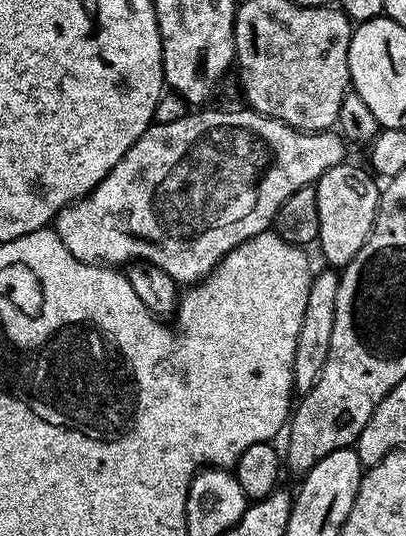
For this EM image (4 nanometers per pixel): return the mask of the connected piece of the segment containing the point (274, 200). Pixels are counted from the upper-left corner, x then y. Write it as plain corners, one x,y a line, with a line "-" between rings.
195,109
192,115
183,115
180,119
171,119
168,123
152,122
141,137
113,165
113,169
103,180
92,189
84,199
78,199
75,203
69,204
65,209
61,209
53,220
53,229
61,237
61,241
82,263
93,263
96,265
126,265
136,261
152,263
160,266
169,277
175,279
179,285
194,285
206,275
211,274
211,270
223,260
226,255
237,245
257,237
262,231
268,230
274,224
275,215
281,209
281,205
297,189
310,187
319,182
320,177
333,169
333,165
344,162
343,147
345,140
342,135
334,130
330,131
299,131
296,127
290,127
287,123
282,123
276,119
269,118
268,115
258,115
256,111
242,109
243,111
207,111
211,109

